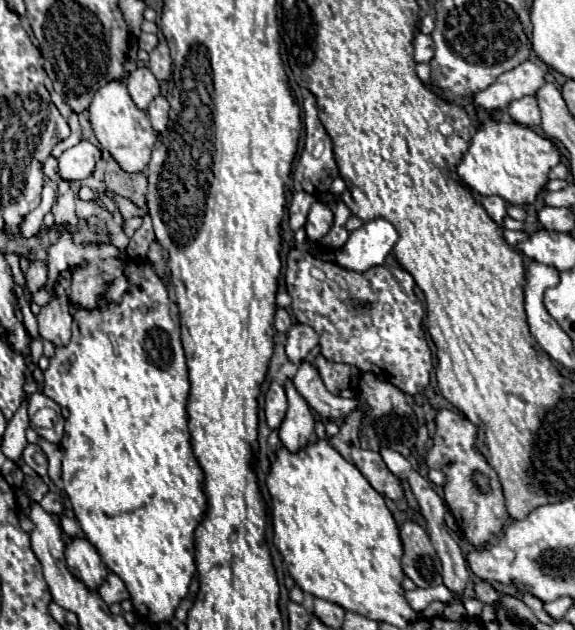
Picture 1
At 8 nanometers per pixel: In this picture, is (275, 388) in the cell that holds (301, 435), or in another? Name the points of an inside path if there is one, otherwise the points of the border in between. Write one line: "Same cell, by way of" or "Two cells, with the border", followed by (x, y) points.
Two cells, with the border (278, 430), (280, 428), (280, 425), (282, 424), (282, 421), (284, 421), (288, 410), (288, 400), (285, 392), (285, 386)

